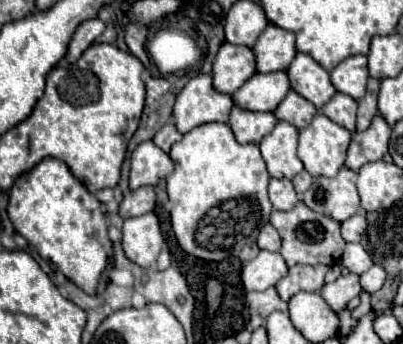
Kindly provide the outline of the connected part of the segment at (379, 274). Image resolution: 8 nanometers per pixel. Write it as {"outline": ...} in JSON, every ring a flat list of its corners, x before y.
{"outline":[[374,264,368,272,364,272,362,276,360,276,360,284,362,284,362,290,366,290,366,292,376,292,376,290,380,290,382,288,382,284,384,284,384,280,386,280,386,270,384,270,384,266,380,266,380,264]]}

